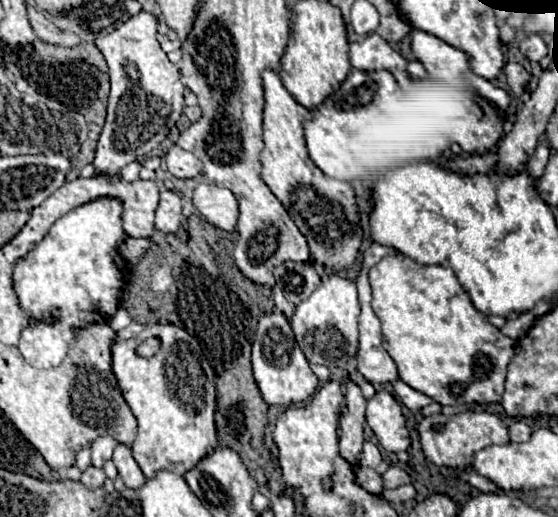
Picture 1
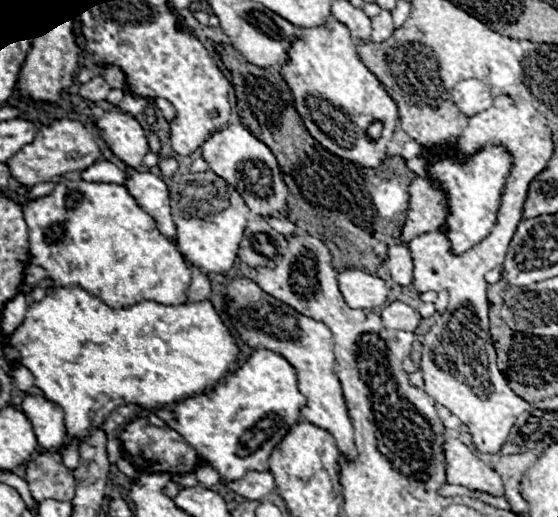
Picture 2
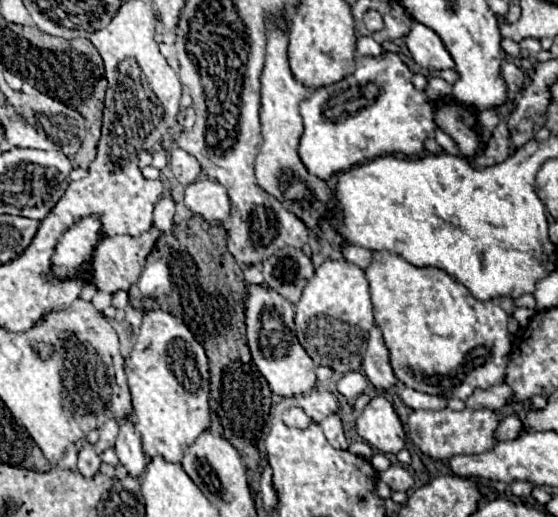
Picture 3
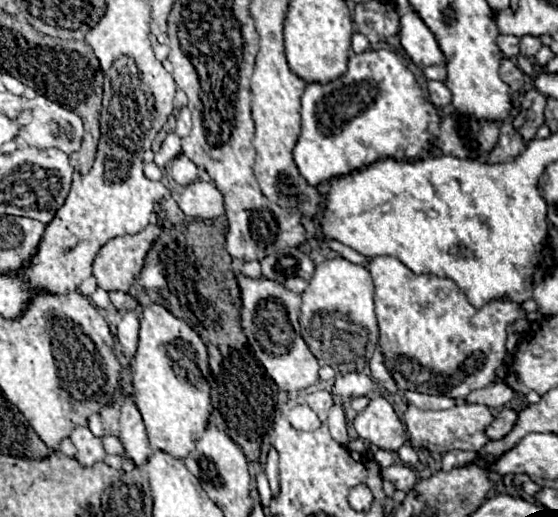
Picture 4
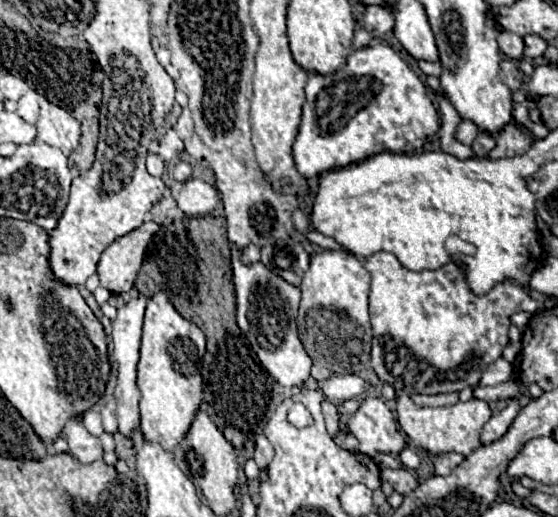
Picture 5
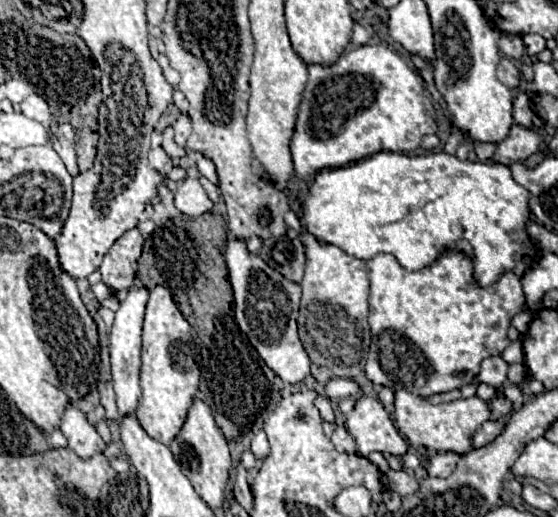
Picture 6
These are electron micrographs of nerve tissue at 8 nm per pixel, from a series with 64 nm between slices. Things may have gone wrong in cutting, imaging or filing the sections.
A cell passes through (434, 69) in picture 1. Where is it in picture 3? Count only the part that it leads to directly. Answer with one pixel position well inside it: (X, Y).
(427, 48)

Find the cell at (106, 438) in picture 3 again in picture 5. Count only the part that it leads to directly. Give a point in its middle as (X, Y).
(108, 412)

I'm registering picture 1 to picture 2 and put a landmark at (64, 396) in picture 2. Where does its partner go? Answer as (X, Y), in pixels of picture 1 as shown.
(532, 200)

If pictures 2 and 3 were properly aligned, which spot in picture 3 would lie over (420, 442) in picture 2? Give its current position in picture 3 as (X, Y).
(207, 39)

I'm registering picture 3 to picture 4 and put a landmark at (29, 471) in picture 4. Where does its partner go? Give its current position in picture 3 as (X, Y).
(28, 477)

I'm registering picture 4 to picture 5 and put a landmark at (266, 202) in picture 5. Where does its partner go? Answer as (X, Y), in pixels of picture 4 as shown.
(266, 207)

